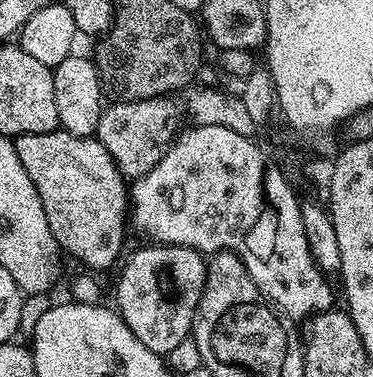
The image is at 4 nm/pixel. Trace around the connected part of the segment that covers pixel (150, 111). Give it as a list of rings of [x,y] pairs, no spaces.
[[[157,95],[146,101],[117,100],[112,103],[116,105],[109,104],[103,110],[95,138],[102,143],[102,147],[106,147],[106,151],[110,151],[125,178],[135,179],[146,175],[154,167],[154,163],[162,159],[168,146],[176,140],[178,130],[181,128],[182,109],[172,100],[173,98],[168,95]]]

